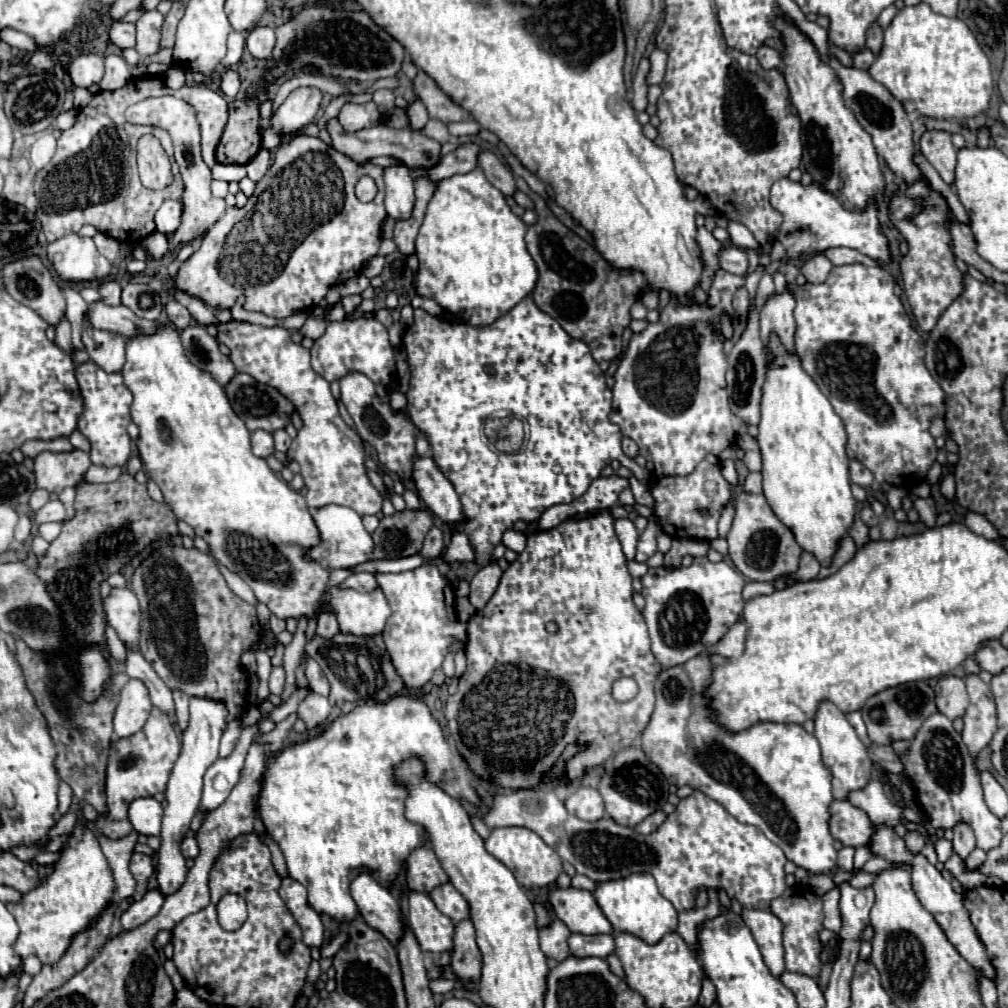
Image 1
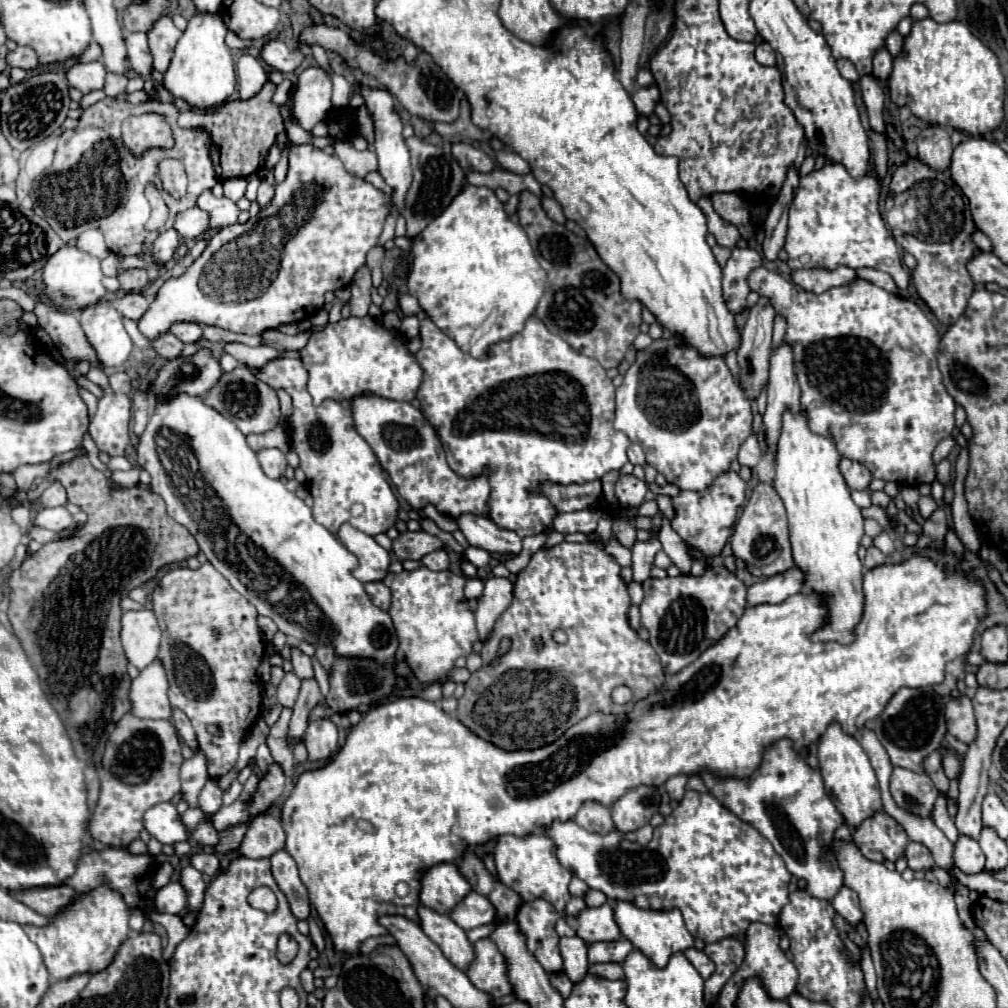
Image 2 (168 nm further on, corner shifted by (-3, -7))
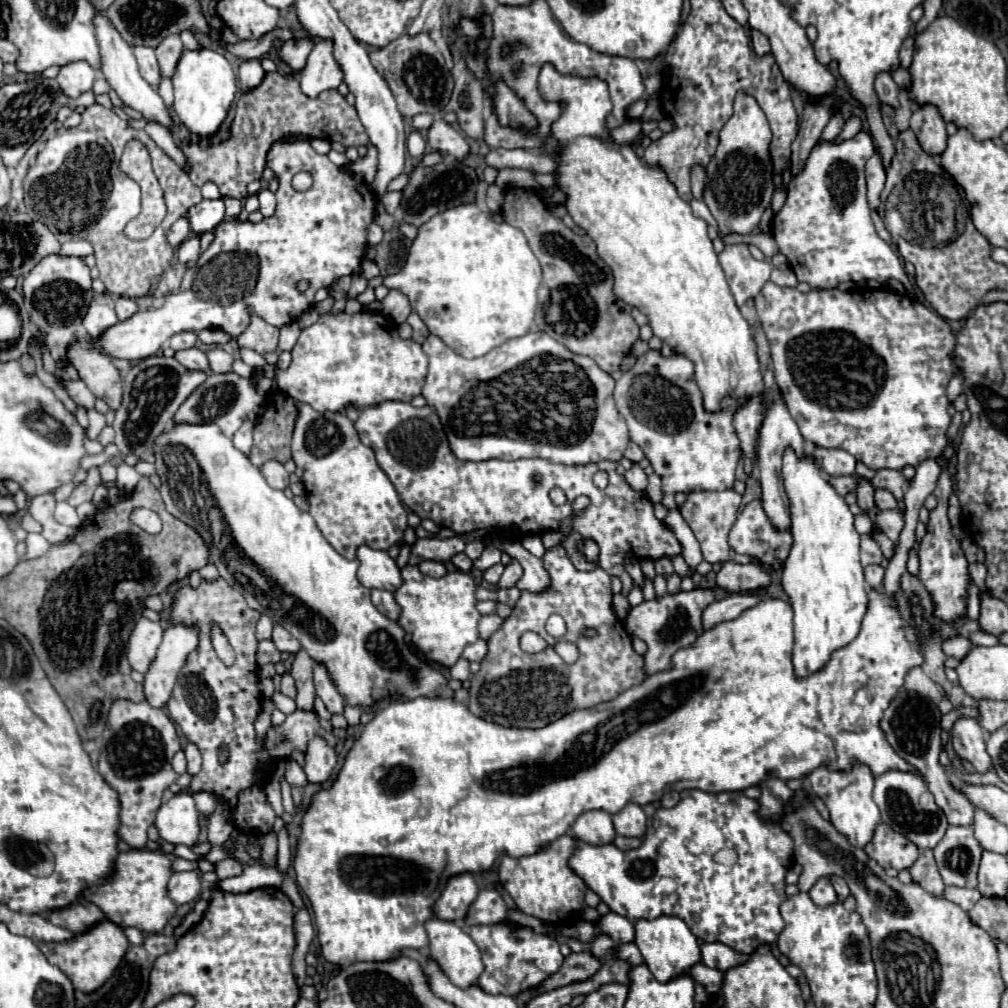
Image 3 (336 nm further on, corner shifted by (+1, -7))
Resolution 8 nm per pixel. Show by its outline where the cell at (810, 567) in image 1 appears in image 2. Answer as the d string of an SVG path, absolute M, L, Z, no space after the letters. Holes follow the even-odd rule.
M793 567L781 575L773 575L763 579L747 589L747 607L763 605L763 603L781 603L791 595L801 593L803 589L803 573Z

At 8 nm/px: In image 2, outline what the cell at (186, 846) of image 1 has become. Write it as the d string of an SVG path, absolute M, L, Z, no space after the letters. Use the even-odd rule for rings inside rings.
M203 851L195 853L195 855L191 857L191 865L193 865L195 869L199 869L201 873L207 873L209 877L215 877L215 875L221 871L221 861L219 861L219 857L213 855L213 853L203 853Z

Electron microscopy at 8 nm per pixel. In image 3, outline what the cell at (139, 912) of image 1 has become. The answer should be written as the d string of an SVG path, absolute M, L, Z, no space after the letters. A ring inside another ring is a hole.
M183 871L183 873L173 873L173 877L169 879L169 899L175 905L185 905L191 903L199 897L201 891L201 881L199 881L199 873L197 871Z

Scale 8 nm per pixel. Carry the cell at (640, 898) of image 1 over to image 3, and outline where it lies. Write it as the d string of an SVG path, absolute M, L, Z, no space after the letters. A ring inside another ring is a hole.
M663 915L653 921L647 919L635 921L635 945L639 947L649 971L653 971L655 979L661 979L663 983L665 979L669 979L669 975L677 975L677 971L689 971L691 965L701 961L697 937L691 933L683 919L671 915L669 917Z

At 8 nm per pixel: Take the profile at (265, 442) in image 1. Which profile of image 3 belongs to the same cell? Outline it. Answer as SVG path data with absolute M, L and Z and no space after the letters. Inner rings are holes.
M265 461L261 467L263 477L267 479L267 483L275 489L285 489L289 487L289 473L285 471L285 467L279 461Z

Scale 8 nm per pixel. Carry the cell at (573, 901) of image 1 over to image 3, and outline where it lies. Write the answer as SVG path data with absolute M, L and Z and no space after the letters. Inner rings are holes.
M607 913L603 917L597 919L597 923L593 923L595 929L603 935L609 935L615 945L625 945L625 943L631 943L633 937L635 937L635 931L633 931L633 923L627 919L627 917L621 917L617 913Z

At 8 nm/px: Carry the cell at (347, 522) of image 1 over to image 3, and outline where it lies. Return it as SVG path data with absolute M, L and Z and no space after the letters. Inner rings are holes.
M361 545L357 549L357 559L361 561L361 567L357 571L357 577L359 577L359 581L367 589L387 589L387 591L395 591L401 585L399 567L389 557L387 551L371 549L367 545Z

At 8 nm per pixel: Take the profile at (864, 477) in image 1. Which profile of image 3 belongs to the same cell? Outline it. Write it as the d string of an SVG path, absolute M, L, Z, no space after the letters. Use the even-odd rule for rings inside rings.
M815 447L813 457L821 465L821 469L829 477L841 477L841 475L855 475L855 459L847 451L841 449L825 449L825 447Z

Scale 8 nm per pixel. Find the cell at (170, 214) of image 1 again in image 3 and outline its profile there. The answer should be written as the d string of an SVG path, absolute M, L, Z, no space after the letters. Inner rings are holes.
M221 199L215 201L201 201L199 205L193 205L189 211L189 227L195 235L203 235L207 231L213 231L223 219L225 219L225 205Z

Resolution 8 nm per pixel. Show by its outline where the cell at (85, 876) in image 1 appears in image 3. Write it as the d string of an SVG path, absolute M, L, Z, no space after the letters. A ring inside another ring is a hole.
M105 917L105 919L97 921L93 927L89 927L87 931L73 935L67 941L59 941L59 943L37 941L37 947L51 965L59 967L71 979L75 989L89 993L89 991L95 991L97 987L101 987L101 983L105 983L109 979L109 975L113 975L117 963L129 949L129 941L127 941L123 929Z

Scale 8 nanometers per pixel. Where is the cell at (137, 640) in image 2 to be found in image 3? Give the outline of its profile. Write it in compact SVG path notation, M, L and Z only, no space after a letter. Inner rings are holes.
M141 617L135 623L131 637L129 637L129 643L127 643L129 665L135 671L145 673L149 669L149 663L151 663L157 647L161 645L161 639L163 639L163 625Z

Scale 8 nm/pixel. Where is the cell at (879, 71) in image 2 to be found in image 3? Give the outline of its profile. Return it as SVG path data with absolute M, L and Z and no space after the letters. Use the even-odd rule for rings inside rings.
M879 73L877 79L875 79L875 91L877 91L877 97L881 103L887 103L891 107L897 107L899 101L897 101L897 95L899 95L899 87L897 83L891 79L889 73Z

